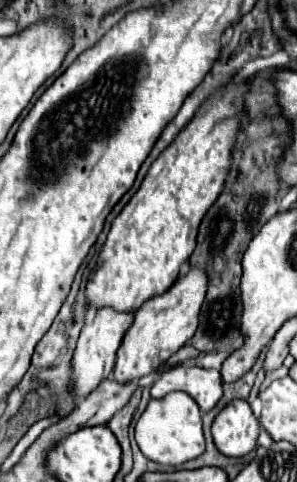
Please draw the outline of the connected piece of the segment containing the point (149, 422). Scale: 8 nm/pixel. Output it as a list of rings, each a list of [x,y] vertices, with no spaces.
[[[174,392],[160,400],[150,400],[144,414],[136,422],[136,442],[142,454],[158,464],[180,466],[188,460],[194,460],[204,452],[202,412],[198,406],[194,406],[194,400],[182,392]]]

